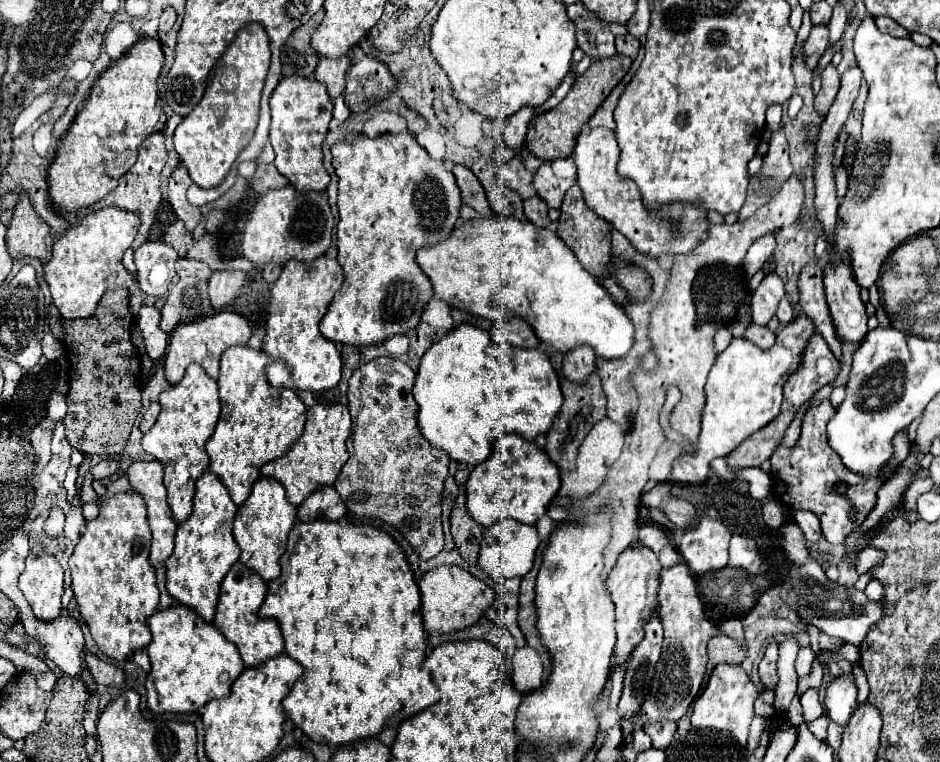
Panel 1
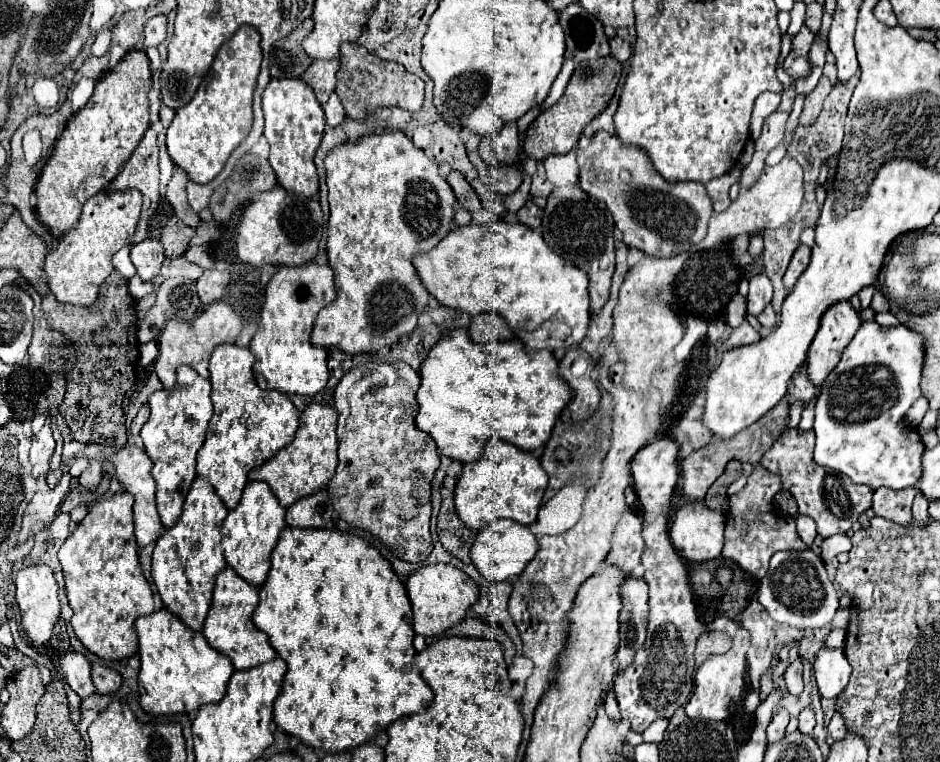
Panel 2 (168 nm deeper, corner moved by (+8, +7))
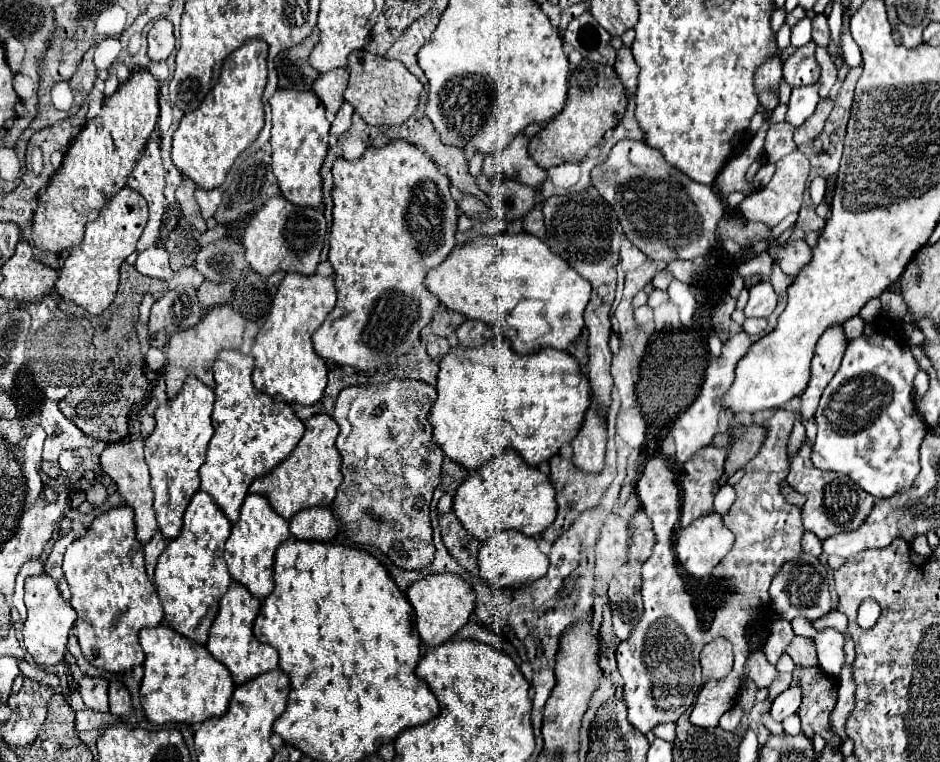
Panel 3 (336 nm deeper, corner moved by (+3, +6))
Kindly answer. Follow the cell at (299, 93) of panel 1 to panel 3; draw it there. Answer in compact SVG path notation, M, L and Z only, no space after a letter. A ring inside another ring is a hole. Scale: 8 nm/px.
M277 90L269 100L273 110L273 174L279 182L281 196L291 204L317 208L323 202L319 168L329 150L329 120L325 118L323 104L313 92Z

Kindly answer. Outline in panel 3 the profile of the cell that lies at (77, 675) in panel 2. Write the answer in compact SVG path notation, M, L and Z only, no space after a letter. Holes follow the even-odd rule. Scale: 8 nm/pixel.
M83 676L79 680L79 692L87 708L97 710L97 712L109 712L109 702L107 702L107 686L109 682L103 678L87 678Z

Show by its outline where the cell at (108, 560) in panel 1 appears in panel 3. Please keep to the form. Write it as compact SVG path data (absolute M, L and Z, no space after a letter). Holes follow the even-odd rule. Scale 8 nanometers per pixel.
M119 506L97 516L87 534L67 546L63 572L71 590L69 604L79 616L75 636L87 662L109 674L141 666L145 656L137 634L141 628L159 626L163 622L163 608L155 586L145 574L143 546L135 538L133 510Z

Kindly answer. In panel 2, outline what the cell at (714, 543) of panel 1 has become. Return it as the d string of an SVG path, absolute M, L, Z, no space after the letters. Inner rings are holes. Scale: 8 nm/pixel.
M688 503L676 509L672 523L670 523L670 539L676 547L676 551L688 559L688 561L706 561L706 559L716 559L722 553L724 547L724 529L726 529L726 519L718 511L710 511L704 503Z

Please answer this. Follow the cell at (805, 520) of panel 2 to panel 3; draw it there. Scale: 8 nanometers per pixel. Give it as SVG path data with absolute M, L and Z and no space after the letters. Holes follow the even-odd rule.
M805 532L803 540L801 540L801 548L803 548L805 554L811 554L811 556L819 558L819 554L821 554L821 540L817 540L815 534Z

